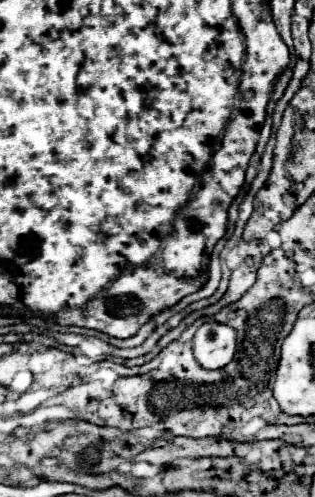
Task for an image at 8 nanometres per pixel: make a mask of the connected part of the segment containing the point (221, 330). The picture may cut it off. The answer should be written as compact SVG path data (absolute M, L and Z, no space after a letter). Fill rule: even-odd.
M202 323L192 339L194 357L204 369L220 369L233 360L236 331L224 323Z

